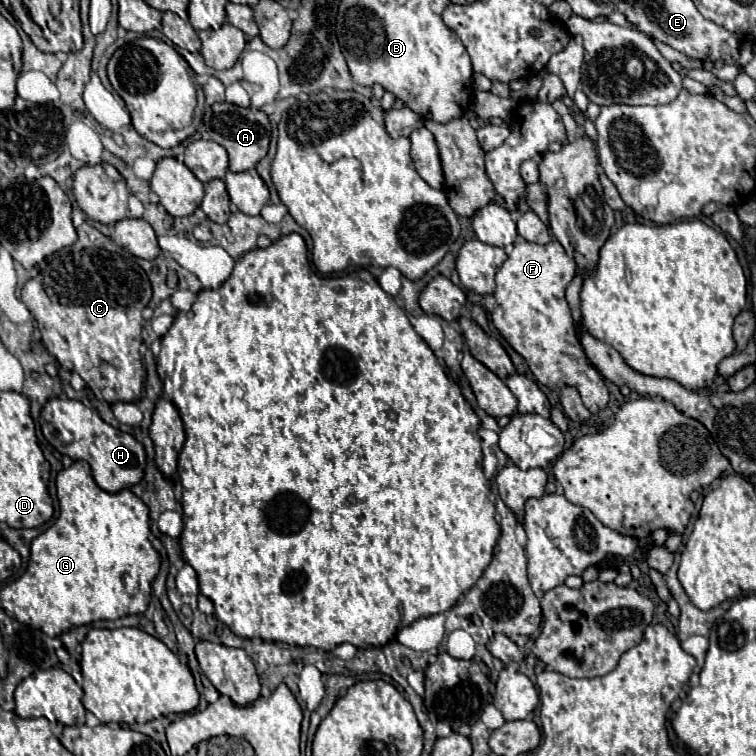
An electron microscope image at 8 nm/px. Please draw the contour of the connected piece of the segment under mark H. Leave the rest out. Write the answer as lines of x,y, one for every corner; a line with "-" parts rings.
49,398
43,404
39,424
45,440
55,450
71,456
73,460
85,460
91,466
91,474
99,484
99,488
115,494
119,490
131,488
143,478
143,468
145,468
143,446
131,434
125,434
113,428
111,424
103,422
95,410
87,408
79,400

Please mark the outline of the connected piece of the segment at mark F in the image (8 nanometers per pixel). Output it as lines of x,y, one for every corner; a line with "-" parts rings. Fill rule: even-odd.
517,238
513,252
495,274
497,290
491,318
501,336
525,358
541,384
553,390
575,386
587,410
597,414
607,406
609,392
603,384
603,376
589,366
587,356
573,332
571,310
565,300
565,286
573,280
575,272
575,260
567,256
559,242
541,246

